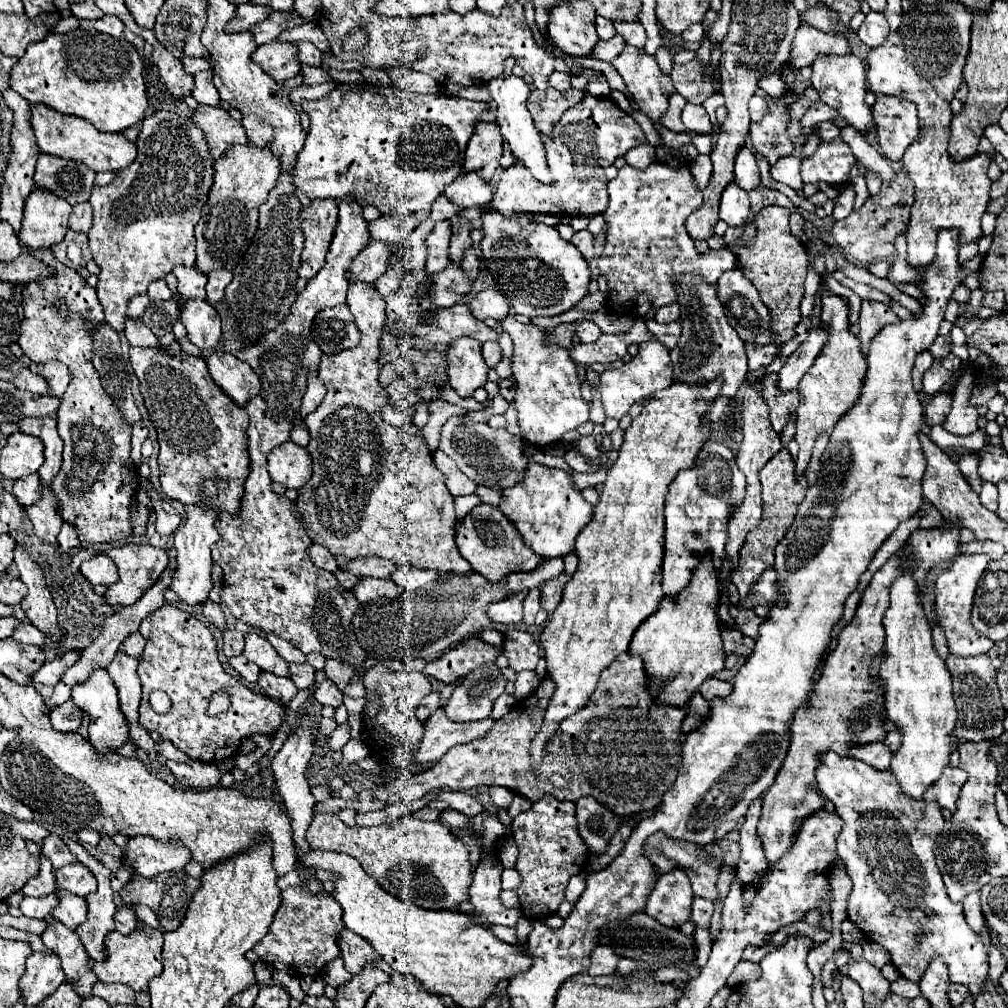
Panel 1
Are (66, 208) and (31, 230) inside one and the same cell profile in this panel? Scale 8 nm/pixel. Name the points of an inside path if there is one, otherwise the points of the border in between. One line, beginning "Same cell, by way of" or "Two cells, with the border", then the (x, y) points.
Same cell, by way of (49, 220)

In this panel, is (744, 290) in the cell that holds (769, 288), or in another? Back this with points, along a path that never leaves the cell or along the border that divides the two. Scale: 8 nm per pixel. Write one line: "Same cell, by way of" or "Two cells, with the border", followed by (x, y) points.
Two cells, with the border (737, 268), (752, 282), (752, 285), (756, 286), (764, 305), (770, 309), (773, 344)

